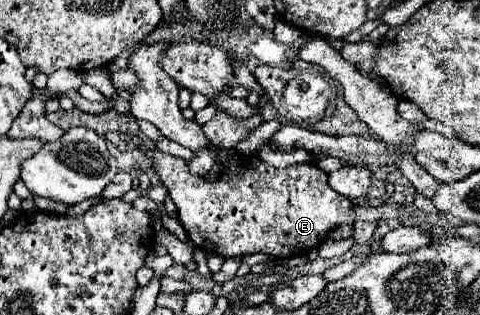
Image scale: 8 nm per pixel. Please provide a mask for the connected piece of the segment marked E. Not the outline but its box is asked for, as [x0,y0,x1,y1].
[146,151,406,259]

